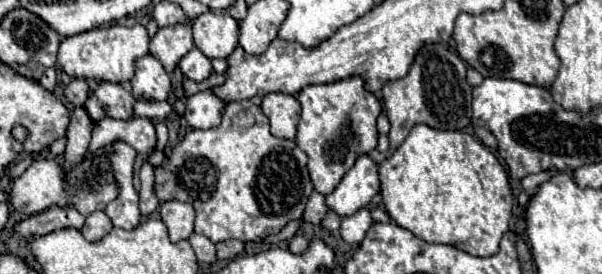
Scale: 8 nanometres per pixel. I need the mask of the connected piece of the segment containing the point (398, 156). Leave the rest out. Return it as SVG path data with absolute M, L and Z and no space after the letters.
M416 125L404 143L384 163L378 165L378 173L382 203L396 225L412 231L416 237L428 243L452 245L470 255L490 257L498 251L498 243L508 231L514 197L504 167L498 163L494 153L474 135Z

